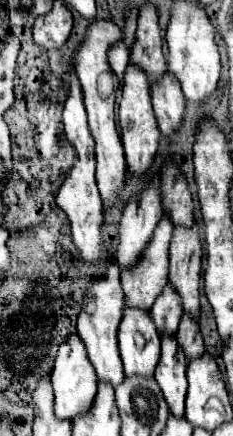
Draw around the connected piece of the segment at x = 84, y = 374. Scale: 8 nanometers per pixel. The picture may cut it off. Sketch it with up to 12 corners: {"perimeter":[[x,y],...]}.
{"perimeter":[[74,332],[60,346],[52,386],[58,418],[94,402],[98,378]]}

